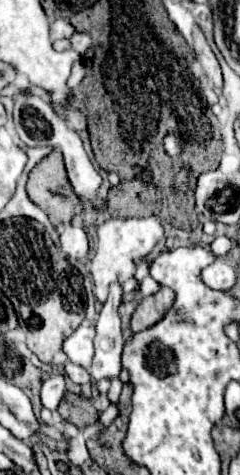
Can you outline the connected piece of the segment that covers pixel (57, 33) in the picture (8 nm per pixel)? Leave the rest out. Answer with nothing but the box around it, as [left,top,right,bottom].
[51,18,75,40]

